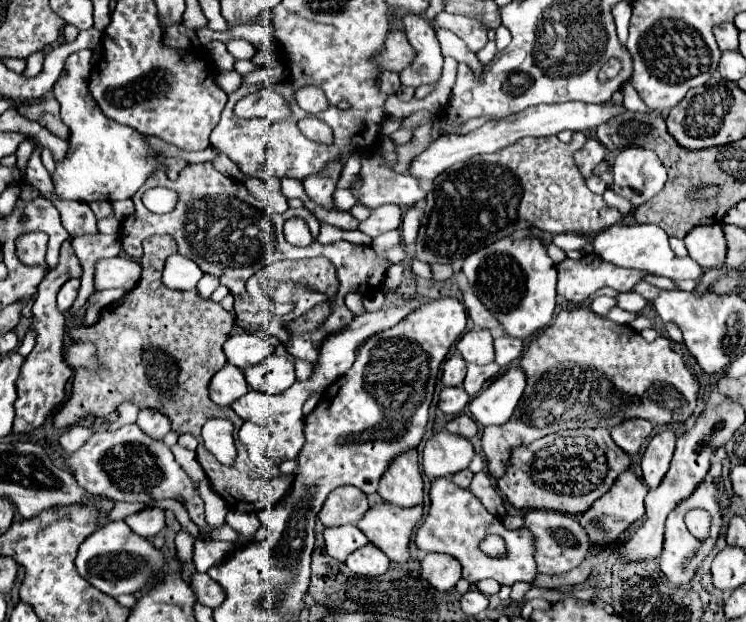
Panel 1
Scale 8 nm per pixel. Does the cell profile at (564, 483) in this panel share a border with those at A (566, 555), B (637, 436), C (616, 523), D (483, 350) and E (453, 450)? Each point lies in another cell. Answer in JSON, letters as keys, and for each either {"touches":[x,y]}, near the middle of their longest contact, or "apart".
{"A":{"touches":[551,509]},"B":{"touches":[618,446]},"C":{"touches":[605,493]},"D":"apart","E":"apart"}

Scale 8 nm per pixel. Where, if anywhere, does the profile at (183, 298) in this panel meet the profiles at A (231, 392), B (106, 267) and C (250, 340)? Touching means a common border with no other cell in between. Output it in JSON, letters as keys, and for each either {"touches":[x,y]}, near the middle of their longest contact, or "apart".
{"A":{"touches":[209,391]},"B":{"touches":[138,280]},"C":{"touches":[222,348]}}

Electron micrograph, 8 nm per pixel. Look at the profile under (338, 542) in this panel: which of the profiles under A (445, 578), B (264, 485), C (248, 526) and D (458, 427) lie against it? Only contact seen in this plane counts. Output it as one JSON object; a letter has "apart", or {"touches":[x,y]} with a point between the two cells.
{"A":"apart","B":"apart","C":"apart","D":"apart"}

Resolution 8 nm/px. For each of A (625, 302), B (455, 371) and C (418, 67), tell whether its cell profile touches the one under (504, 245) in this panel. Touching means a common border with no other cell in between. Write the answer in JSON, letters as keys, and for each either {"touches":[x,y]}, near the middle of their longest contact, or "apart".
{"A":"apart","B":"apart","C":"apart"}

